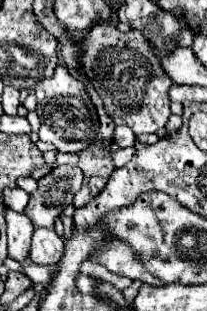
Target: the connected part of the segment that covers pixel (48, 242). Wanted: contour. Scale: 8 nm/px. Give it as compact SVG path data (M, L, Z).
M36 229L32 235L30 259L38 265L54 265L64 255L64 241L54 229Z

